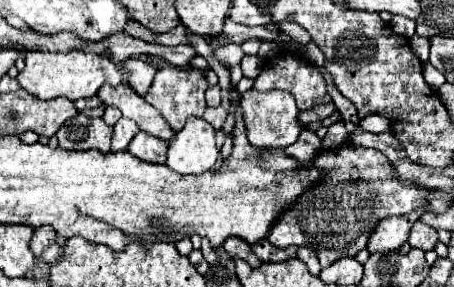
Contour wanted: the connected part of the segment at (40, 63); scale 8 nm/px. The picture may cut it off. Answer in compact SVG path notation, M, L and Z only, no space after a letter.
M28 51L26 53L26 67L18 73L18 83L28 93L40 99L56 99L66 97L70 101L88 99L98 93L102 85L120 85L122 77L116 65L108 59L102 59L96 53L84 51L70 51L70 53L40 53Z

